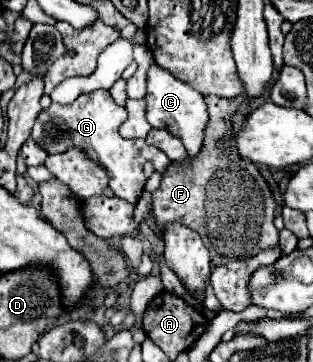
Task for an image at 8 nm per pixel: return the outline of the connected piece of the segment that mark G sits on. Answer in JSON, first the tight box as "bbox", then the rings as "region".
{"bbox":[32,90,170,204],"region":[[[98,90],[98,98],[92,94],[80,94],[72,104],[62,106],[52,102],[48,110],[42,110],[32,128],[32,140],[42,146],[48,154],[60,154],[68,148],[82,150],[94,164],[102,166],[110,178],[110,188],[114,194],[130,204],[140,200],[146,176],[142,166],[150,161],[155,170],[163,174],[170,159],[155,146],[148,146],[144,140],[126,140],[120,136],[118,128],[126,120],[126,108],[118,106],[108,90]]]}

